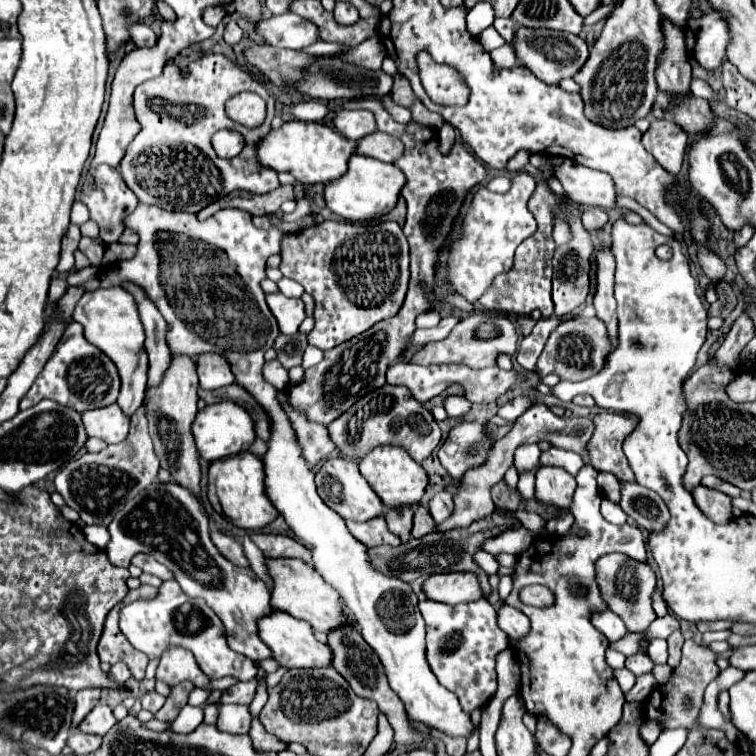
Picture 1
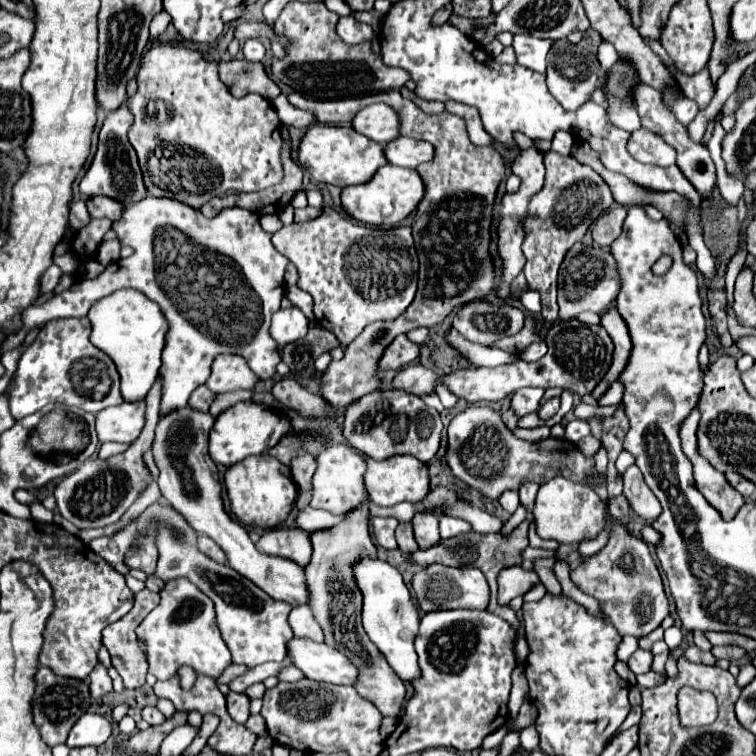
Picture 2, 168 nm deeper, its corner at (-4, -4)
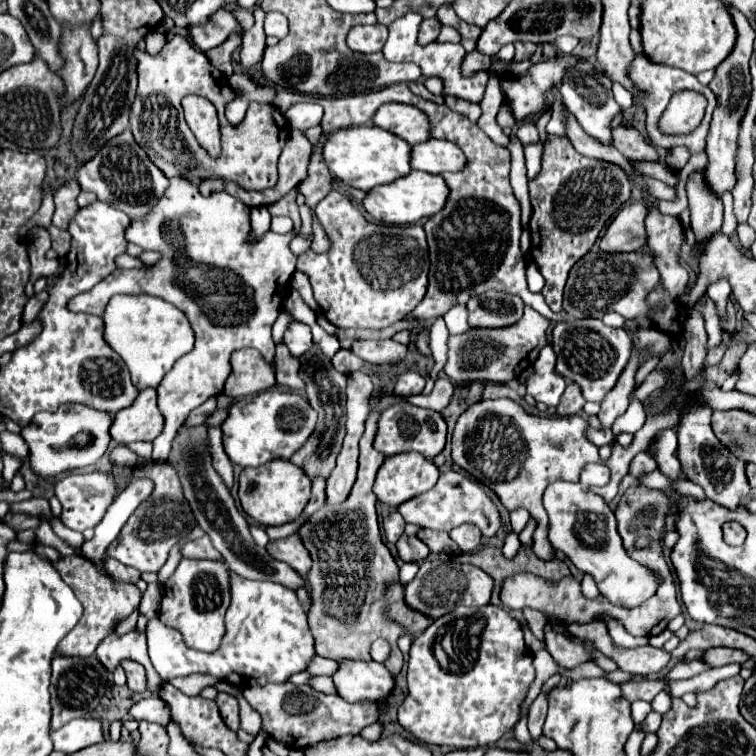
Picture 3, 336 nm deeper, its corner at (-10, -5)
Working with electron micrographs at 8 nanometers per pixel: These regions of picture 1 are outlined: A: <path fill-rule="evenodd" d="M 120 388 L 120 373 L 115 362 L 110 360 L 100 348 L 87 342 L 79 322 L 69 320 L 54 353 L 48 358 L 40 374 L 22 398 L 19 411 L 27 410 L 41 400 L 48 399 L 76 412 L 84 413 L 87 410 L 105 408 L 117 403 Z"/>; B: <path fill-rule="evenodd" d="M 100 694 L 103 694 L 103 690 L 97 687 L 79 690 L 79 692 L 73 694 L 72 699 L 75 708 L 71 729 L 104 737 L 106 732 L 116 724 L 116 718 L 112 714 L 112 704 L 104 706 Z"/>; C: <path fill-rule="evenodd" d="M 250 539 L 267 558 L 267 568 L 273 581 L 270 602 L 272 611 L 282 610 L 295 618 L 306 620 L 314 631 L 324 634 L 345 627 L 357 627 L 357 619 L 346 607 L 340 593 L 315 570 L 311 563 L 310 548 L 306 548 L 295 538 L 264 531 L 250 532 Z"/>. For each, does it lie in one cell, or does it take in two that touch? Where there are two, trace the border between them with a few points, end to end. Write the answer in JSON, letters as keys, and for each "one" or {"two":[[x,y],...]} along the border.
{"A":"one","B":{"two":[[100,700],[81,720],[77,729]]},"C":{"two":[[267,559],[296,557],[311,564]]}}

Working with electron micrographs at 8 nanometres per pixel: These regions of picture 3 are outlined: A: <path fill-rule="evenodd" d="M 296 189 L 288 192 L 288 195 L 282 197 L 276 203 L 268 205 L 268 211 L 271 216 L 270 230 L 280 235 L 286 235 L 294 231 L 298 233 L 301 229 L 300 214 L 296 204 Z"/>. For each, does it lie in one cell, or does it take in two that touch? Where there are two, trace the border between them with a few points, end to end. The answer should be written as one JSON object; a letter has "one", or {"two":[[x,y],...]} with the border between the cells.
{"A":{"two":[[271,216],[279,214],[287,216],[292,221],[293,230]]}}

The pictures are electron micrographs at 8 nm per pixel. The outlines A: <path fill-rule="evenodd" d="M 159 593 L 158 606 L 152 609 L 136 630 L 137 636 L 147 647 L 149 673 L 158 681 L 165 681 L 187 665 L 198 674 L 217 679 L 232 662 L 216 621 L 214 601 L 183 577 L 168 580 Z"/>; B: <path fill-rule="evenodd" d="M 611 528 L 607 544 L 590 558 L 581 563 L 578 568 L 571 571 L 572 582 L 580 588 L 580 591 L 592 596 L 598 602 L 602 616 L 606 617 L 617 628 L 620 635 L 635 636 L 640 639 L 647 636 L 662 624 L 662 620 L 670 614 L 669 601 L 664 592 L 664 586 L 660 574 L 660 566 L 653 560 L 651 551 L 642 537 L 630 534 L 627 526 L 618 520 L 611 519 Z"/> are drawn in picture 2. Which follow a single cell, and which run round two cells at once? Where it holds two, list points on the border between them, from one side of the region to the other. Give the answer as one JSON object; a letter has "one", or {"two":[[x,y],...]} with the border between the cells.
{"A":"one","B":"one"}

